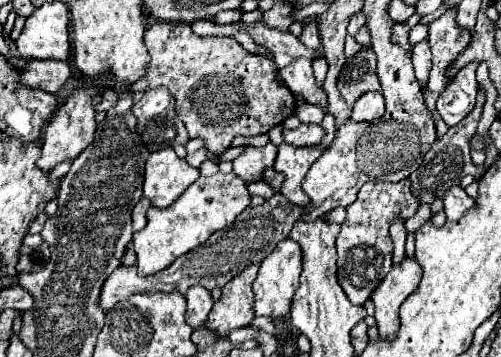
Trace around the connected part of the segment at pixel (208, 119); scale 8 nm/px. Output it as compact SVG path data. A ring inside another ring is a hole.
M159 21L145 31L145 47L151 55L149 73L133 85L133 91L149 91L161 85L167 87L175 97L175 111L185 123L189 137L203 139L207 143L207 149L215 155L231 149L235 137L253 137L267 133L271 127L281 125L289 115L295 113L293 93L275 81L275 61L261 55L251 55L231 37L199 37L193 35L189 25L171 25Z

